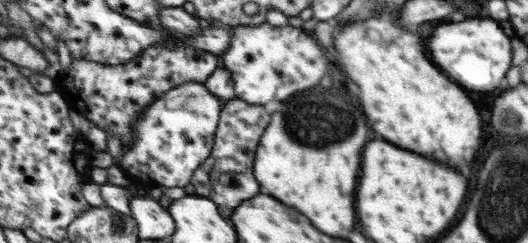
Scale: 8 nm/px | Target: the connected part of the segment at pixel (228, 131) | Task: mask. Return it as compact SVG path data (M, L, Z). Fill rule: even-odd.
M236 97L225 102L221 111L220 125L217 126L213 151L205 159L204 165L193 175L191 182L196 189L194 194L213 200L225 217L230 218L241 201L252 199L260 191L260 185L252 171L252 165L254 165L256 147L258 147L261 135L266 131L268 123L270 123L270 115L264 107L248 105L246 100Z

